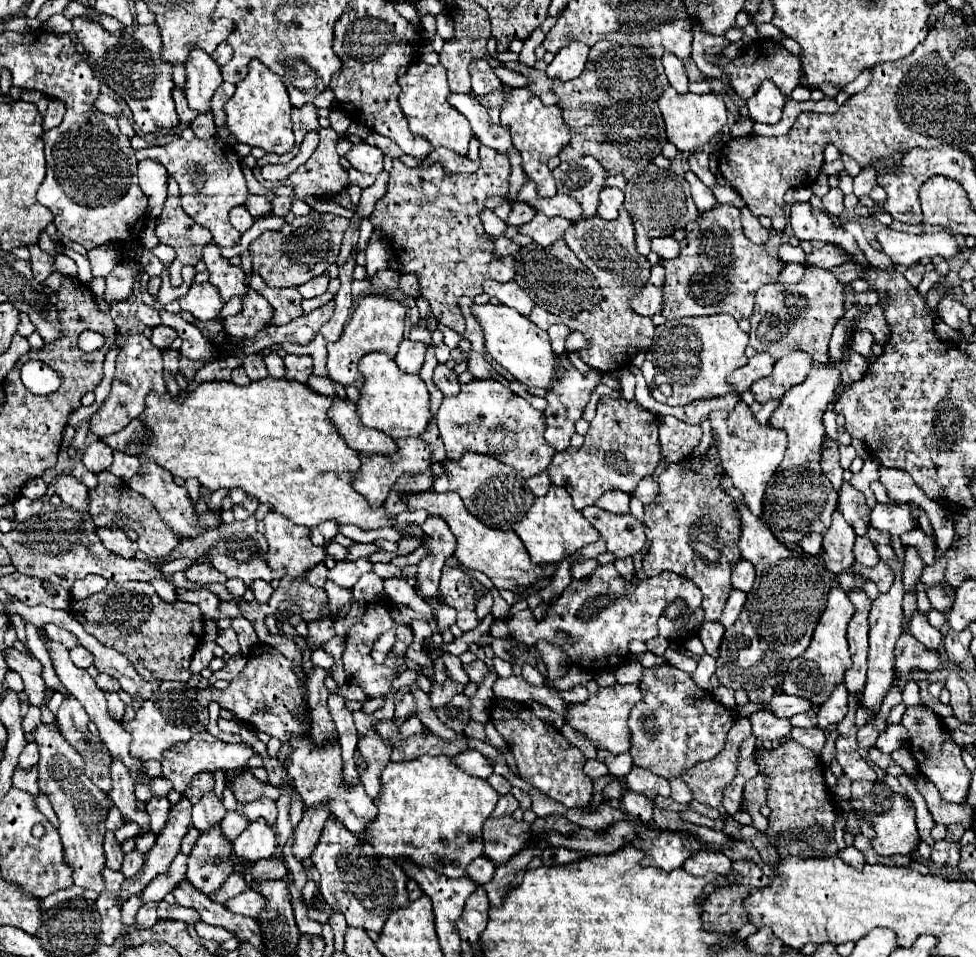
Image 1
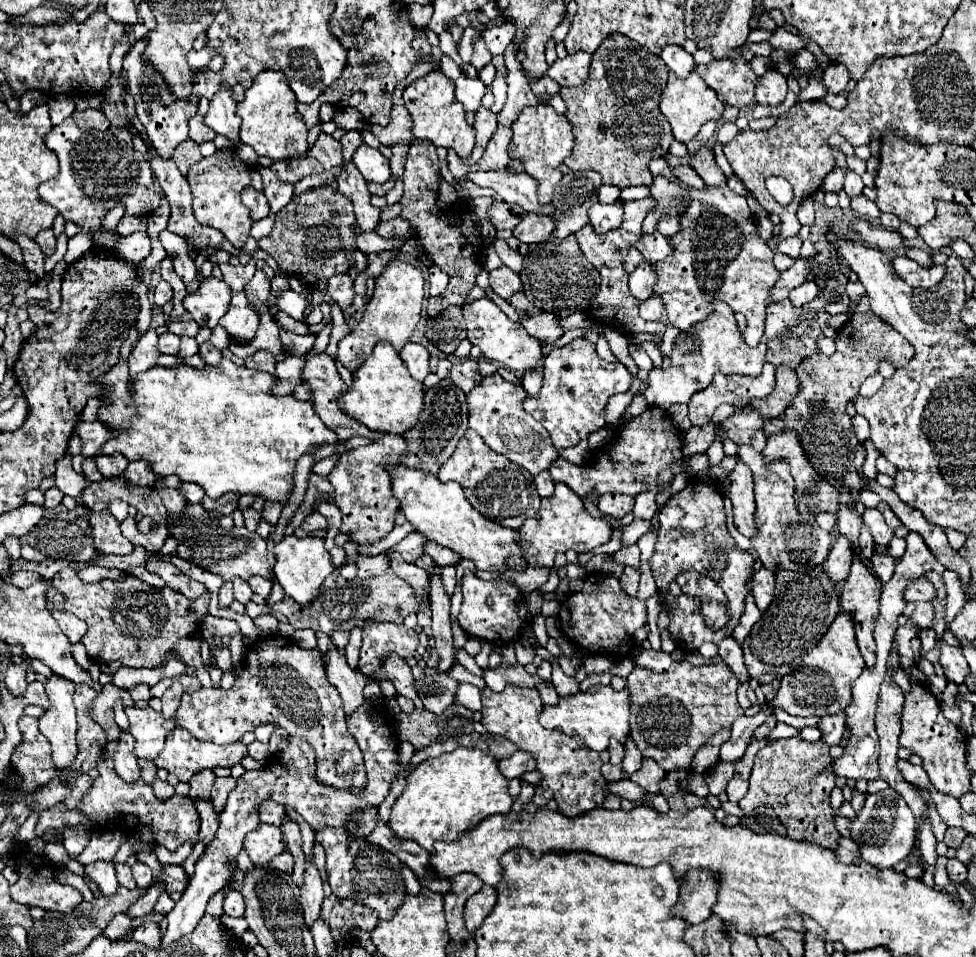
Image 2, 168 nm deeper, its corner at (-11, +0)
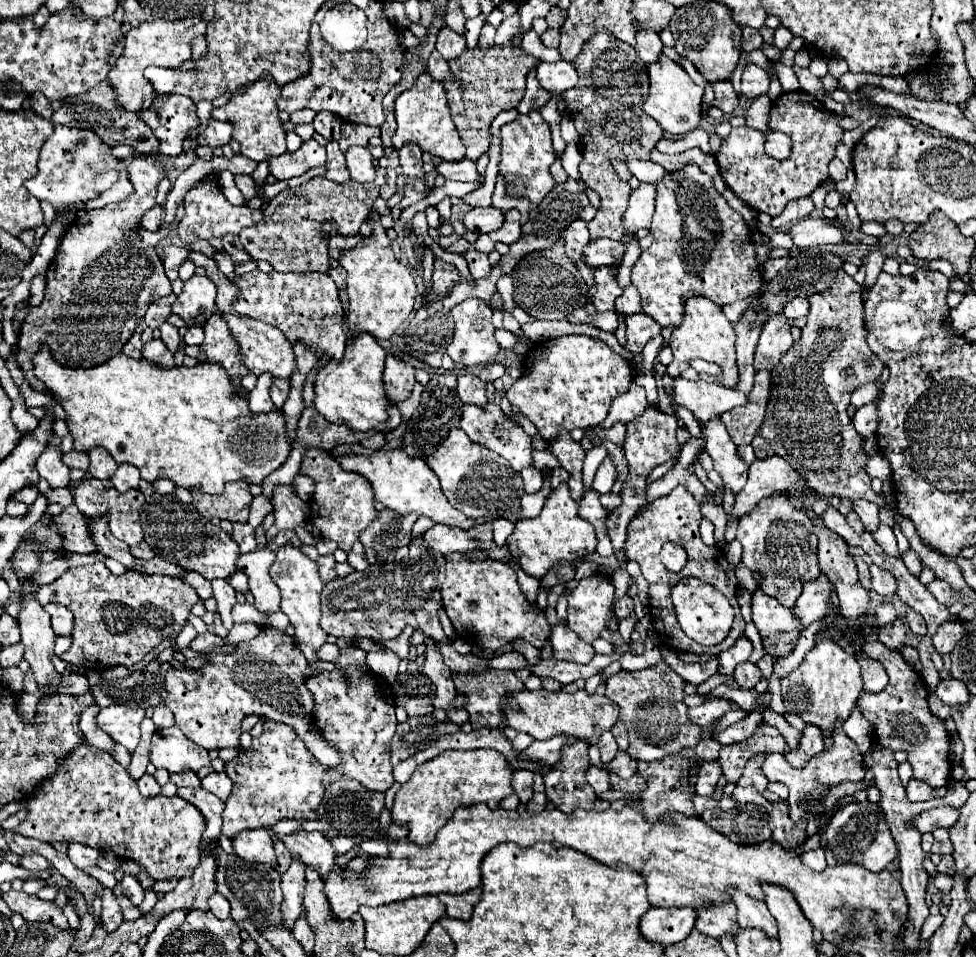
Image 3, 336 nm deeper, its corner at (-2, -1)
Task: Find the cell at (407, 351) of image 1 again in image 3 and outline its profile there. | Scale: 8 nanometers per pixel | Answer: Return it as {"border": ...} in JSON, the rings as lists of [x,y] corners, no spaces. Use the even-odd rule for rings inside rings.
{"border":[[[387,355],[383,385],[385,385],[385,395],[391,403],[405,401],[411,395],[411,389],[415,385],[415,369],[409,363],[401,361],[399,357]]]}

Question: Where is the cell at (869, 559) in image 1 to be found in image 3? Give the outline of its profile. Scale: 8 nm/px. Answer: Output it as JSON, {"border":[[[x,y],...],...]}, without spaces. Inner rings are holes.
{"border":[[[869,565],[871,569],[871,583],[873,583],[873,591],[879,595],[897,595],[897,581],[893,577],[893,573],[877,567],[877,565]]]}

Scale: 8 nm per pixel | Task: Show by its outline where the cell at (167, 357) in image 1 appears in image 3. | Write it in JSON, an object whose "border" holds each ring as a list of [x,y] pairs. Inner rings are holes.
{"border":[[[163,323],[159,327],[159,331],[161,331],[161,341],[167,345],[167,349],[171,353],[175,353],[177,345],[179,345],[179,329],[175,325],[171,325],[171,323]]]}

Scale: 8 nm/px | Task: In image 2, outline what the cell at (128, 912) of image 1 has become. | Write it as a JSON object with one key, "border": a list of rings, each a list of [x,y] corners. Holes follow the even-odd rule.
{"border":[[[122,912],[122,914],[116,914],[112,918],[112,922],[106,926],[104,934],[108,938],[116,938],[116,936],[122,936],[122,934],[126,934],[130,930],[132,930],[132,916],[126,914],[126,912]]]}

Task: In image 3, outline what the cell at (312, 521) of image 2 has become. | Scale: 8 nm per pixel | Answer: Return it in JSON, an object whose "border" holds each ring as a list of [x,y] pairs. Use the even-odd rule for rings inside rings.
{"border":[[[277,485],[271,495],[275,527],[277,529],[295,529],[299,523],[307,519],[309,505],[301,501],[289,485]]]}

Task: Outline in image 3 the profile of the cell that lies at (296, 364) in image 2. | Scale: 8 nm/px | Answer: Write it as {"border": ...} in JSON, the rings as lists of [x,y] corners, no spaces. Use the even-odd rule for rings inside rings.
{"border":[[[259,375],[259,381],[257,381],[253,393],[247,395],[249,409],[253,413],[267,413],[267,411],[275,409],[273,401],[269,397],[269,389],[271,389],[271,375]]]}

